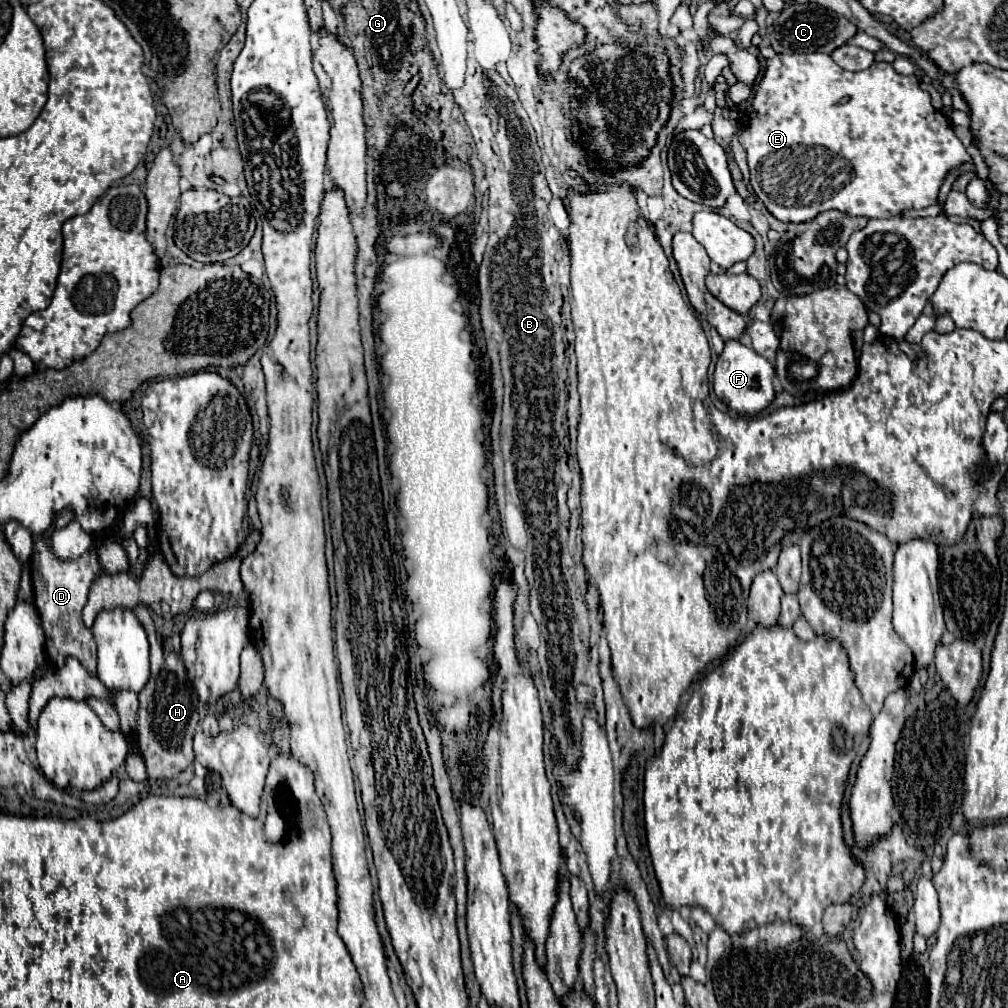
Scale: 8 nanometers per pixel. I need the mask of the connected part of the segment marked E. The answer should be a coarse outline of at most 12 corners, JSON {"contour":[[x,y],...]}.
{"contour":[[769,59],[739,141],[783,223],[893,217],[971,163],[915,75]]}

